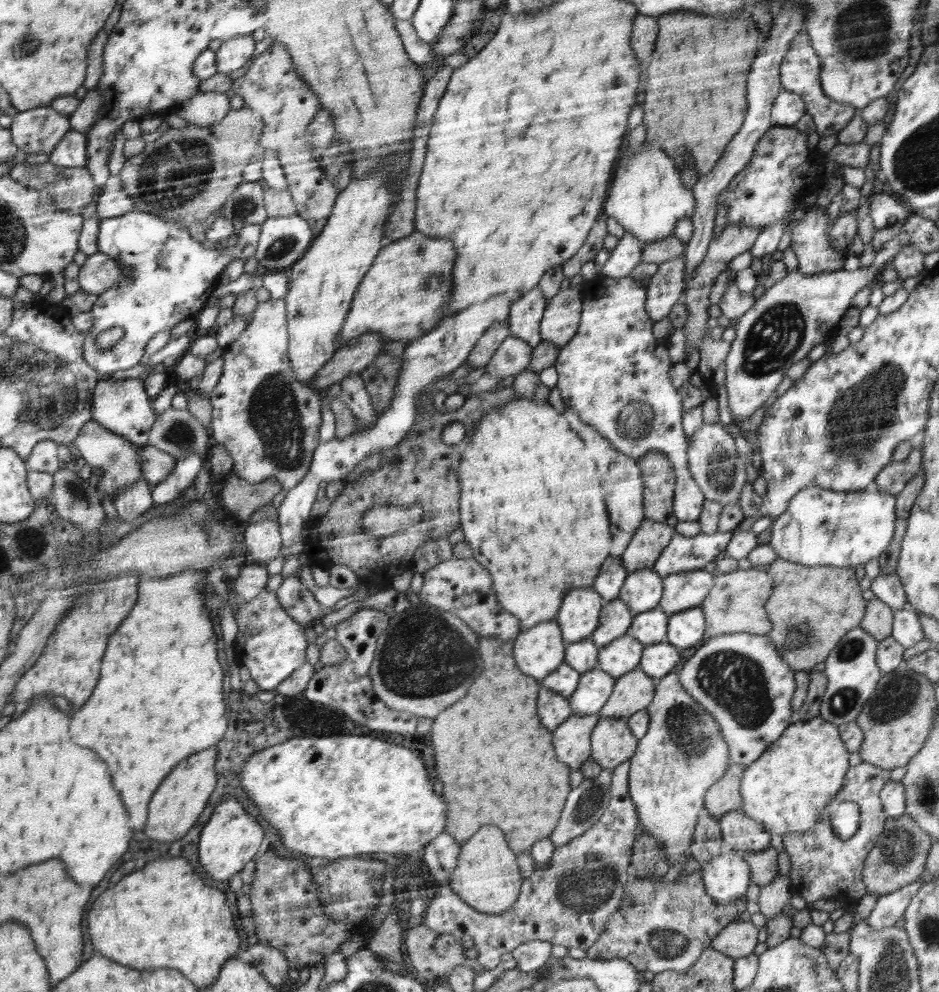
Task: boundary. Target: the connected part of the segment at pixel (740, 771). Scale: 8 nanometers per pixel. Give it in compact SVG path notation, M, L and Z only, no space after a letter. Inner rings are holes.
M732 763L732 770L724 774L724 782L716 782L712 790L708 790L708 814L722 818L724 814L734 813L742 807L742 782L745 767Z

